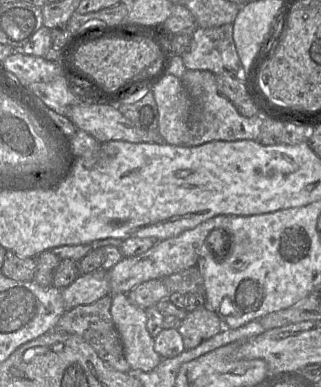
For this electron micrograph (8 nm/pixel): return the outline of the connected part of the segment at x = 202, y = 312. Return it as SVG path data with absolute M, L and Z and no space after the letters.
M206 305L188 312L178 329L183 338L185 350L198 347L222 330L222 321L217 314Z

